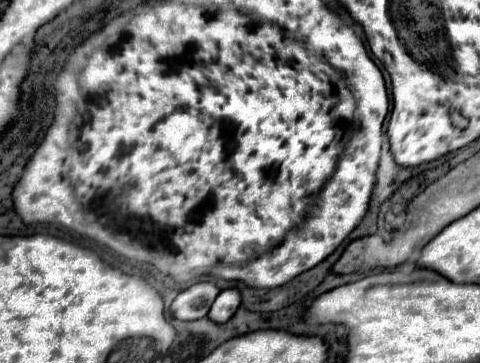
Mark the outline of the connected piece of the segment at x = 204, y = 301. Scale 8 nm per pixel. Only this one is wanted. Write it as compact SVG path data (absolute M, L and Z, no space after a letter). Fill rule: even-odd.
M197 283L181 291L171 303L171 313L179 321L195 321L207 317L219 289L213 283Z

